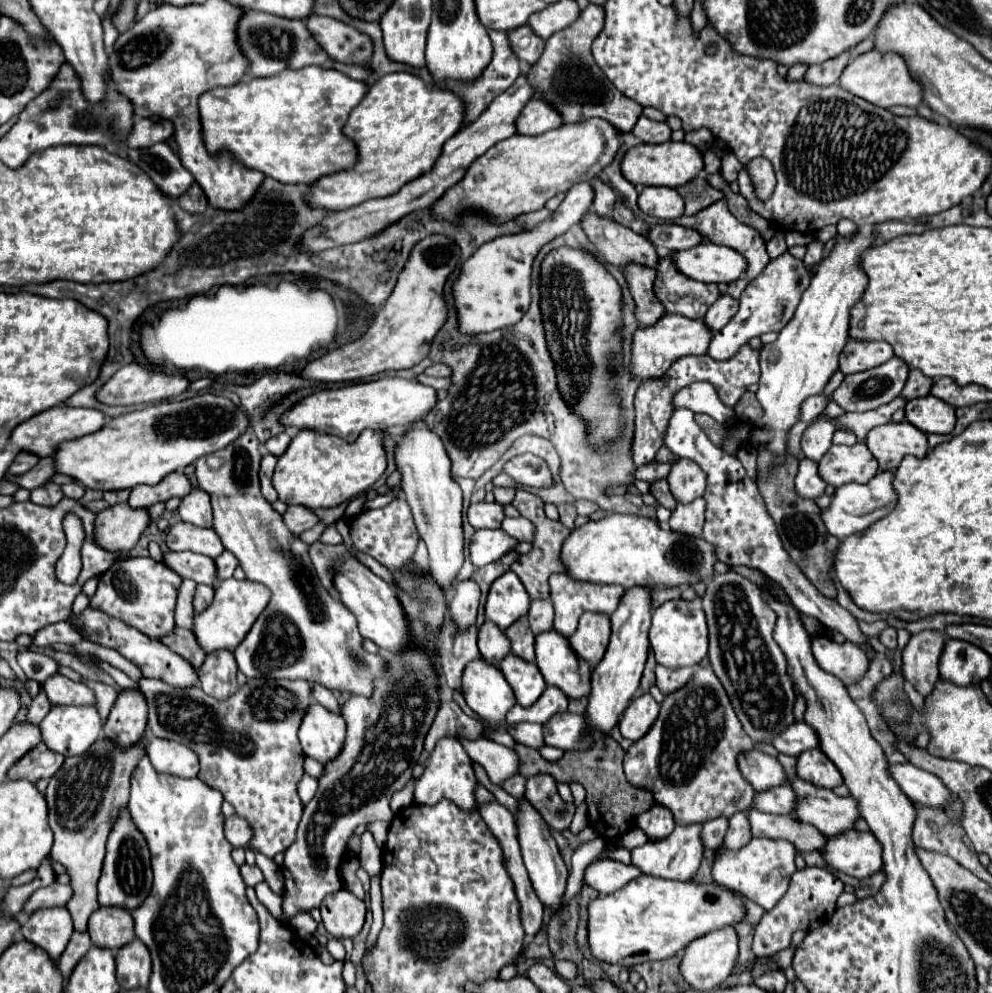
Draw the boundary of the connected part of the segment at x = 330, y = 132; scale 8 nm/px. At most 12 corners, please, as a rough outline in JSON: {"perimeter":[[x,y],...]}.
{"perimeter":[[333,67],[199,97],[209,153],[281,183],[351,169],[367,93]]}

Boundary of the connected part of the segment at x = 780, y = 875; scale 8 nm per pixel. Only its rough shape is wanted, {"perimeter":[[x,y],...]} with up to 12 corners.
{"perimeter":[[789,841],[717,849],[713,881],[765,911],[795,871]]}

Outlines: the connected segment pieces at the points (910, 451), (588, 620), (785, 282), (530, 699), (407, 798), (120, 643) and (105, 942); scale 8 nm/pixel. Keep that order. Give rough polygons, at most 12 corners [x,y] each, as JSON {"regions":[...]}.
{"regions":[[[909,421],[869,431],[879,471],[895,471],[905,455],[925,457],[923,431]],[[583,613],[569,637],[573,651],[589,667],[605,655],[609,617]],[[789,251],[741,293],[739,311],[713,335],[729,359],[751,337],[783,329],[809,277]],[[513,653],[499,669],[521,707],[531,707],[547,687],[537,665]],[[413,781],[391,797],[391,811],[413,803]],[[89,607],[89,641],[119,651],[145,677],[199,685],[187,659]],[[99,907],[87,933],[95,947],[119,949],[135,939],[133,917]]]}

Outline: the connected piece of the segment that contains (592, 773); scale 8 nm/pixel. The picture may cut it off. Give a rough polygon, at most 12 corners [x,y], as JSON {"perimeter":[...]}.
{"perimeter":[[611,735],[555,763],[515,745],[519,773],[549,773],[587,791],[589,825],[605,841],[651,809],[629,785],[625,751]]}

